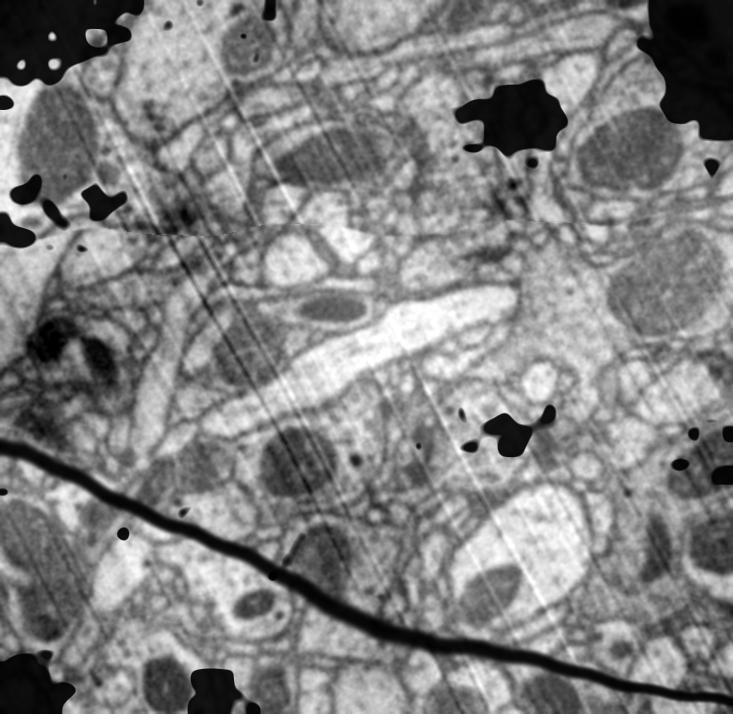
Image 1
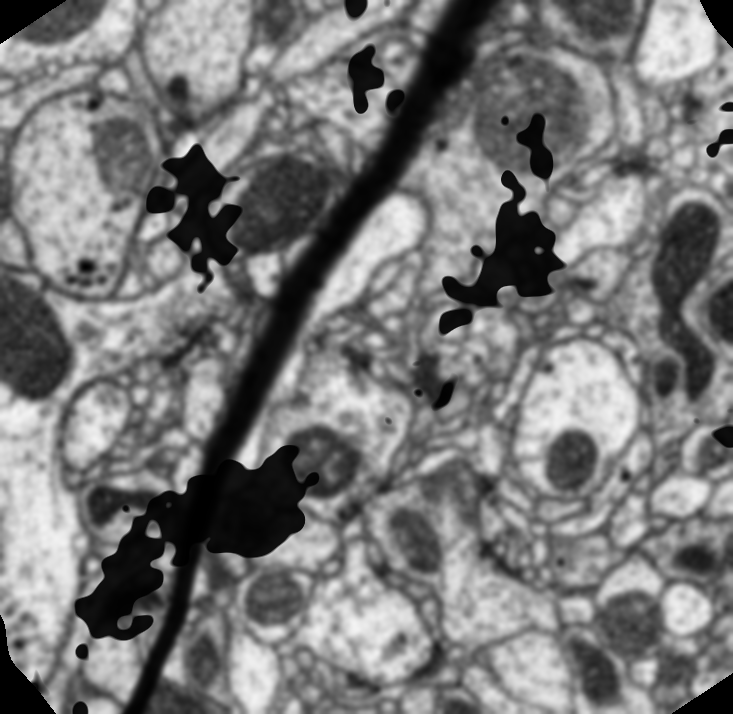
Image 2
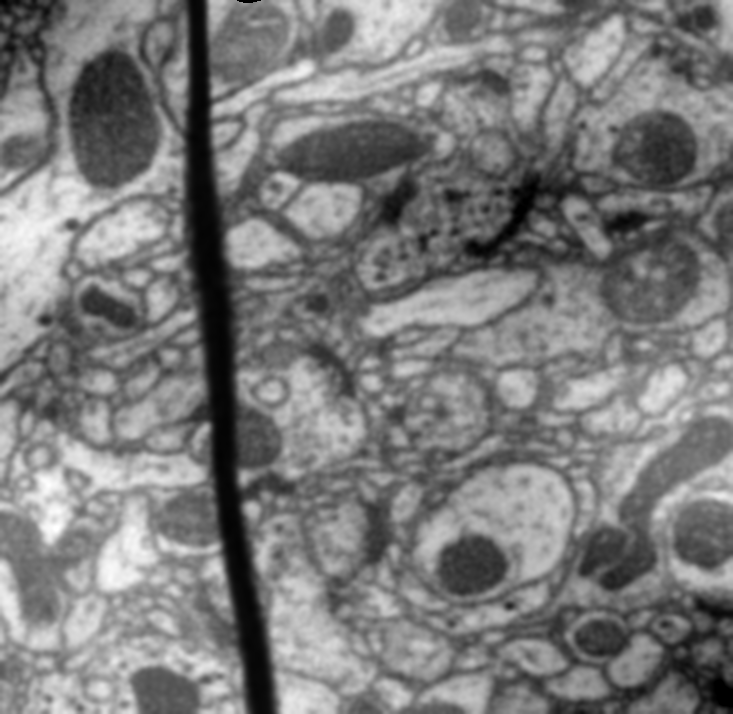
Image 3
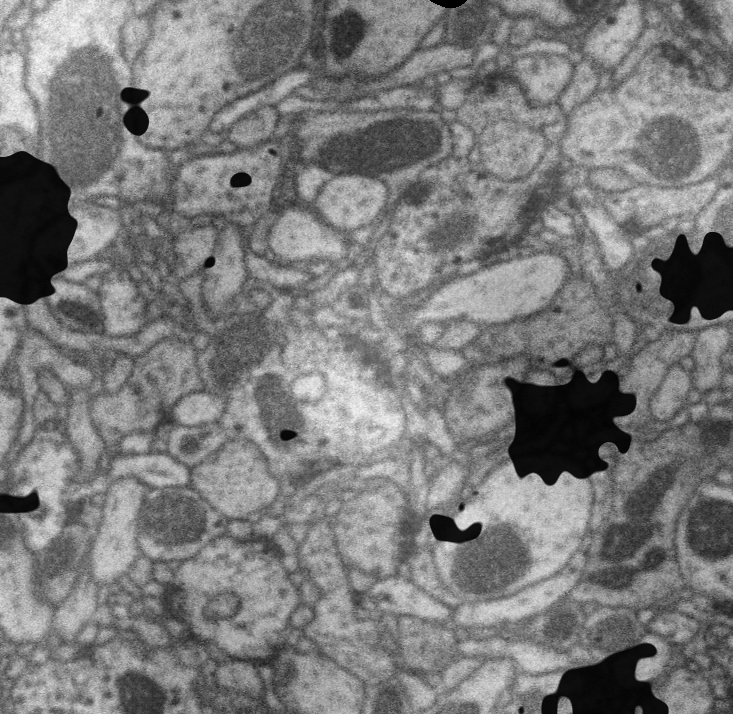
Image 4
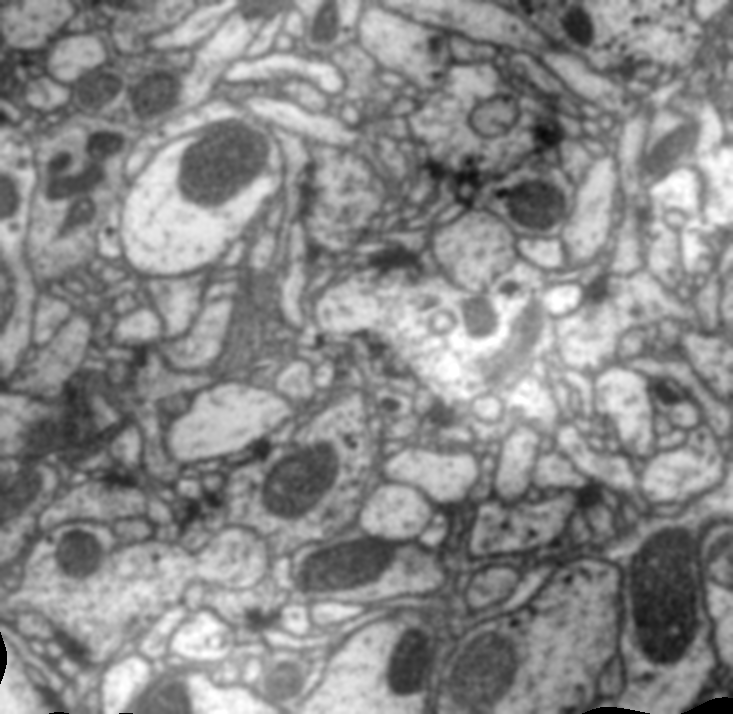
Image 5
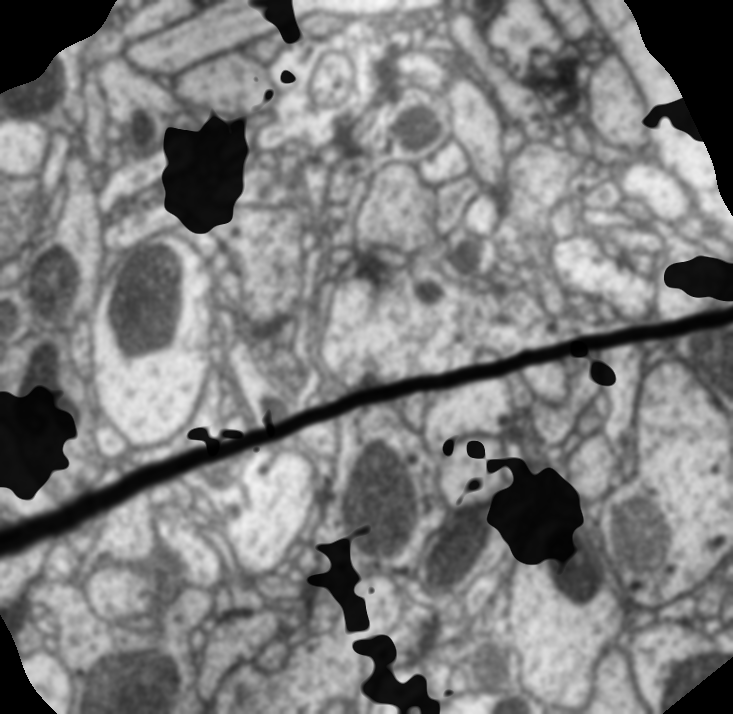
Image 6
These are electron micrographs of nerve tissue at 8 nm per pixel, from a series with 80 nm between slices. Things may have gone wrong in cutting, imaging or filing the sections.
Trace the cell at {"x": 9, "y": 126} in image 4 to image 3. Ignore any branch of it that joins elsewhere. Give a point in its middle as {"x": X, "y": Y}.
{"x": 9, "y": 131}

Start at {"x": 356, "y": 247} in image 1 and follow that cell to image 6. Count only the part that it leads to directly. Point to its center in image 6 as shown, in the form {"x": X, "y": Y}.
{"x": 470, "y": 473}

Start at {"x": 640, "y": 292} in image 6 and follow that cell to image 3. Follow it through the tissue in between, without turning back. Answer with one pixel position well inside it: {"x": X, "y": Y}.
{"x": 163, "y": 294}

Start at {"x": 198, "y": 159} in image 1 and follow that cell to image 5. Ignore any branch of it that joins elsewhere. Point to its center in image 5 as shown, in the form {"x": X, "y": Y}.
{"x": 490, "y": 586}

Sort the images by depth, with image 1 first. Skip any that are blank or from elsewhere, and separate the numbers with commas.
1, 2, 3, 4, 5, 6

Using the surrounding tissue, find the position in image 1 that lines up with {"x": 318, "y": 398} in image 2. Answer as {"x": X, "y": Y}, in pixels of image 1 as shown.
{"x": 335, "y": 408}

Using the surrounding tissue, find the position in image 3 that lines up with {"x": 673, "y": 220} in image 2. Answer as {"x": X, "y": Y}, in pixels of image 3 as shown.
{"x": 698, "y": 426}

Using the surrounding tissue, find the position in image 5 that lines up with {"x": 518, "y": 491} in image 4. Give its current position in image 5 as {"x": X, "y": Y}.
{"x": 198, "y": 229}

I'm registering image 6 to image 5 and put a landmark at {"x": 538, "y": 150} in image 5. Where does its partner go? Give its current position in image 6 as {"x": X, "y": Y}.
{"x": 385, "y": 78}

